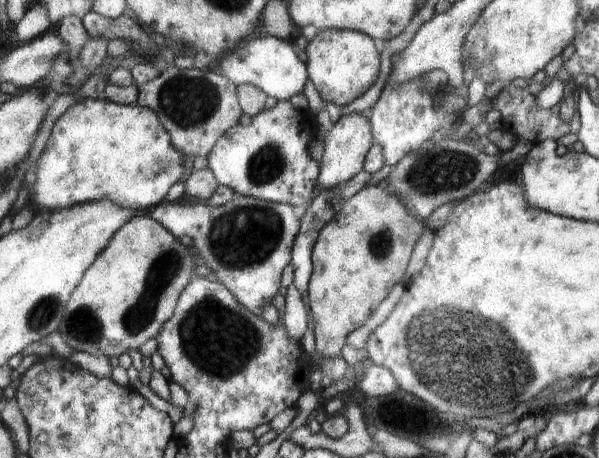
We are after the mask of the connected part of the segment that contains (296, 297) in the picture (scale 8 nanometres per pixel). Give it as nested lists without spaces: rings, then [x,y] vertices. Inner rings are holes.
[[[290,285],[285,295],[285,308],[280,315],[281,321],[286,327],[289,339],[300,342],[304,333],[309,331],[306,322],[308,312],[302,301],[302,293],[296,285]]]

